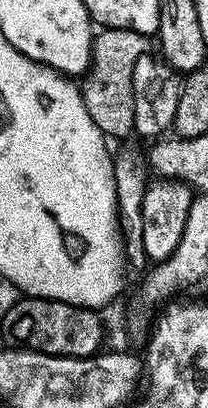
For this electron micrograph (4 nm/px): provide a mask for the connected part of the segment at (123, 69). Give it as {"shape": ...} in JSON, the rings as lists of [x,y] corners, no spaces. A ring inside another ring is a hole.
{"shape":[[[100,29],[91,43],[91,69],[82,83],[83,103],[93,116],[93,124],[101,128],[108,139],[132,137],[135,129],[133,108],[133,68],[141,55],[148,53],[148,35],[132,30]]]}

